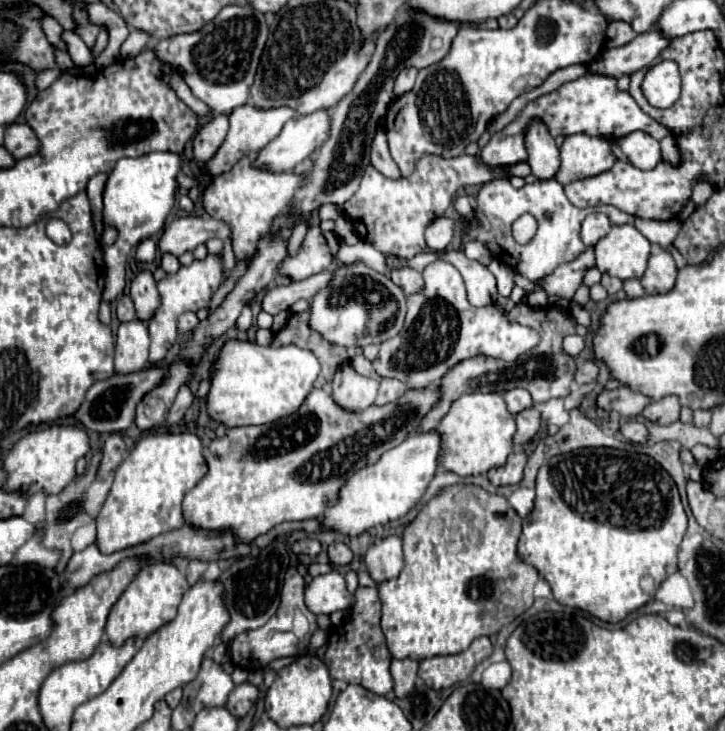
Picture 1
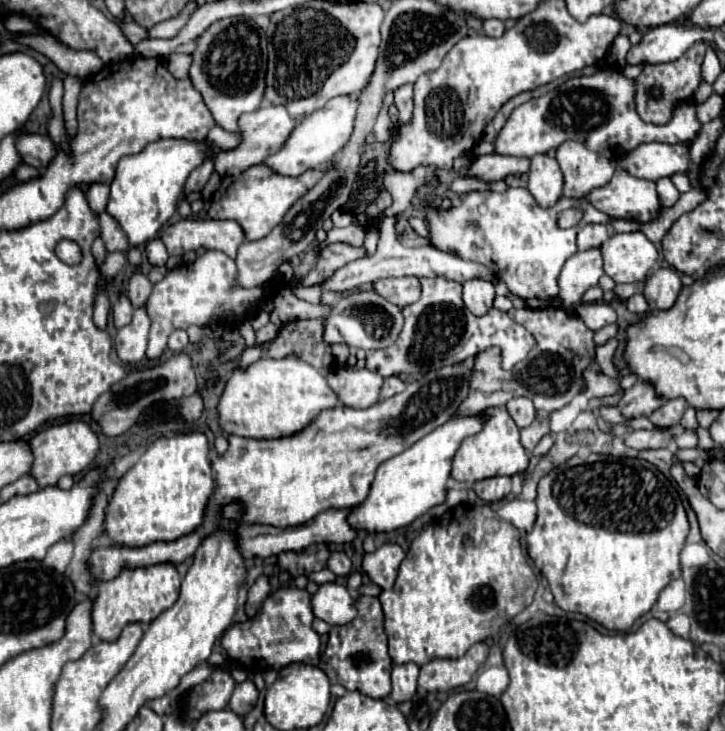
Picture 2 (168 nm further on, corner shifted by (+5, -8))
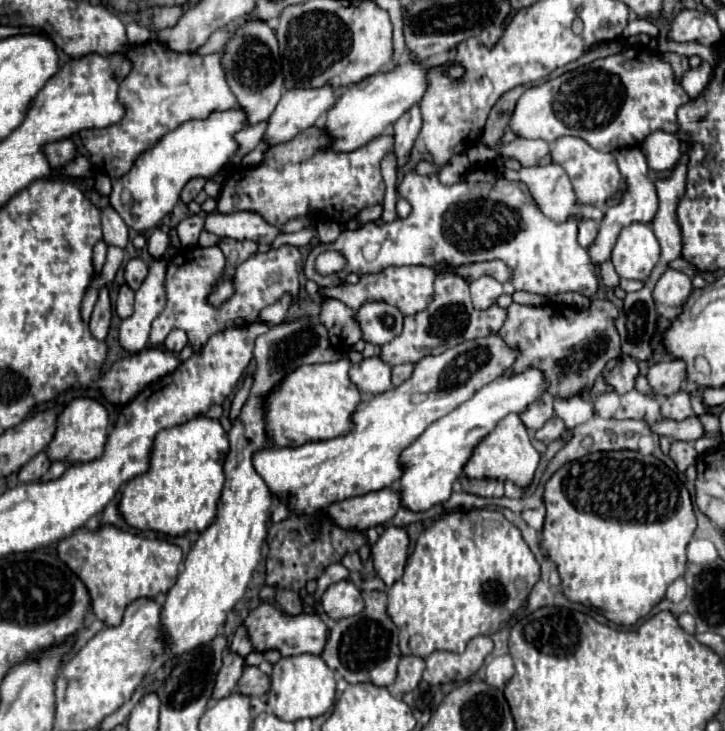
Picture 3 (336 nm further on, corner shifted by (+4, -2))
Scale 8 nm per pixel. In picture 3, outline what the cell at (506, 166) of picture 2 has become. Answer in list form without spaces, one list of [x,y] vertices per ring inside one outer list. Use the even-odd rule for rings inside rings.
[[[515,138],[513,142],[499,146],[501,158],[505,158],[505,160],[513,158],[513,160],[521,162],[521,166],[535,166],[547,152],[549,152],[549,144],[543,140]]]

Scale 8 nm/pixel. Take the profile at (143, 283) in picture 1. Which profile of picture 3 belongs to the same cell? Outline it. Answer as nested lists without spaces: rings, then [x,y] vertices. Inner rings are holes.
[[[139,258],[131,260],[131,262],[125,266],[125,280],[127,280],[129,288],[131,288],[131,290],[139,290],[141,284],[145,282],[145,278],[147,278],[147,272],[149,272],[149,268],[145,266],[143,260],[139,260]]]

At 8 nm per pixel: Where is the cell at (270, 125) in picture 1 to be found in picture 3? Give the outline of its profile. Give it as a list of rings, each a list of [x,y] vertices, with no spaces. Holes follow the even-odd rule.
[[[333,88],[287,90],[267,120],[263,142],[267,146],[277,146],[293,140],[297,134],[317,124],[319,116],[323,116],[327,108],[331,108],[337,96],[339,92],[335,92]]]

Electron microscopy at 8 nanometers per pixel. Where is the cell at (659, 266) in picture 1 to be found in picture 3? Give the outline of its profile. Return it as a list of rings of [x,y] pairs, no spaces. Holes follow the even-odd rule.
[[[671,268],[665,270],[653,290],[657,312],[667,320],[673,320],[683,310],[683,304],[691,294],[691,290],[693,290],[691,278],[685,272],[671,270]]]

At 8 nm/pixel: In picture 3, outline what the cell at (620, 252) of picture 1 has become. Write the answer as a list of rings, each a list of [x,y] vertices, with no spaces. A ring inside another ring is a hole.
[[[629,224],[617,238],[611,262],[621,278],[647,280],[659,262],[659,240],[649,224]]]

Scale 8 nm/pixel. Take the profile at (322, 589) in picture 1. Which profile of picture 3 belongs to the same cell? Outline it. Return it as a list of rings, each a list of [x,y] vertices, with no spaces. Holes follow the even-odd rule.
[[[341,580],[325,590],[325,594],[321,596],[321,608],[327,612],[329,618],[339,620],[359,614],[363,610],[363,598],[353,582]]]

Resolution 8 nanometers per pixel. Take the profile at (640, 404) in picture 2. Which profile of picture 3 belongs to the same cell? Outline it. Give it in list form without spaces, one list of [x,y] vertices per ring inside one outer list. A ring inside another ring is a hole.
[[[681,360],[653,364],[647,372],[647,380],[653,396],[671,396],[679,392],[685,382],[685,364]]]

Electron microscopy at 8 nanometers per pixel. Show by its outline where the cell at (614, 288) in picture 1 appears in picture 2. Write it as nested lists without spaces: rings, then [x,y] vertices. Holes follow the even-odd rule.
[[[640,282],[640,284],[618,284],[614,290],[622,300],[626,300],[626,298],[634,296],[636,292],[642,292],[642,288],[644,288],[644,284]]]

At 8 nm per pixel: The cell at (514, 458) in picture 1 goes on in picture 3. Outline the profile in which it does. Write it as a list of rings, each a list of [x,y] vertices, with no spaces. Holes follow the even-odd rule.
[[[463,478],[463,490],[469,494],[485,496],[485,498],[501,498],[503,496],[503,482],[491,480],[491,478],[481,478],[481,480]]]

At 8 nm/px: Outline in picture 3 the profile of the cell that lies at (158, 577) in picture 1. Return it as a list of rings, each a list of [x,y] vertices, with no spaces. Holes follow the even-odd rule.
[[[101,526],[93,532],[79,528],[59,542],[57,552],[59,558],[83,580],[95,616],[107,626],[117,626],[121,622],[123,610],[129,602],[137,598],[155,598],[157,594],[167,592],[175,584],[181,564],[179,546],[161,540],[147,540],[115,526]]]

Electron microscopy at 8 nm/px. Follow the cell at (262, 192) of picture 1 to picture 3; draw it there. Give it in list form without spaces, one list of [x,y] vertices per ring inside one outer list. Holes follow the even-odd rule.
[[[307,128],[297,134],[291,142],[271,146],[261,166],[237,168],[229,174],[221,186],[217,198],[217,210],[221,214],[247,210],[263,216],[271,226],[281,226],[287,220],[317,212],[333,218],[335,222],[347,224],[365,206],[383,204],[385,184],[381,178],[381,158],[393,150],[391,136],[379,136],[359,150],[333,152],[329,138],[319,128]]]

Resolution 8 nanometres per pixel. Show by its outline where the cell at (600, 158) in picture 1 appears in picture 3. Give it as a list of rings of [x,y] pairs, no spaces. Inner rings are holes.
[[[561,136],[559,140],[555,140],[551,158],[555,164],[565,168],[565,172],[571,178],[571,184],[575,188],[575,194],[583,204],[593,204],[593,206],[603,208],[607,198],[611,194],[615,194],[615,190],[621,184],[621,172],[617,168],[615,156],[611,152],[599,152],[599,150],[591,148],[585,140],[579,140],[575,136]]]

